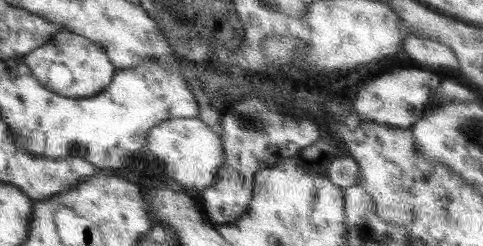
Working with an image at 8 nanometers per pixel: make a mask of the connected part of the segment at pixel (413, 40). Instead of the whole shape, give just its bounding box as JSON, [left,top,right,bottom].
[402,35,458,67]

